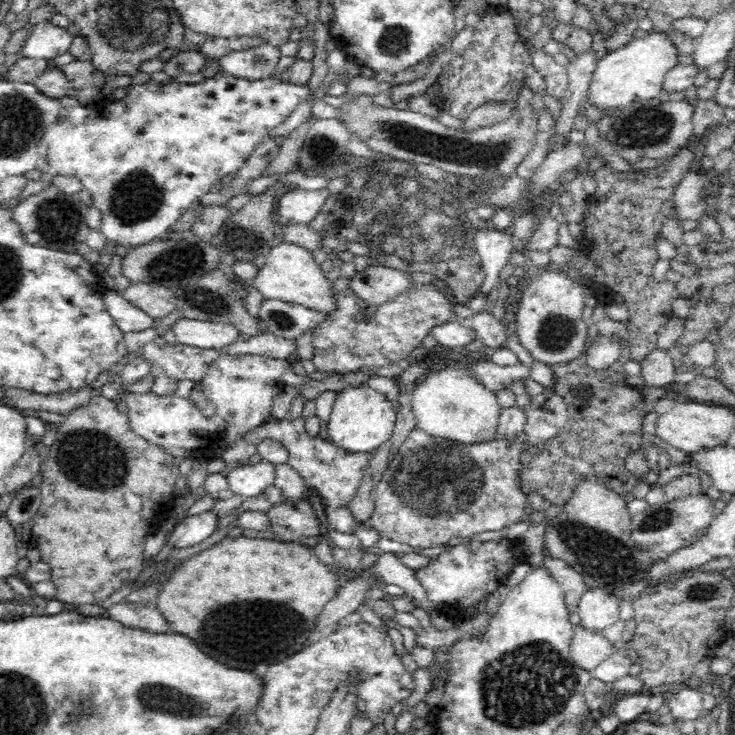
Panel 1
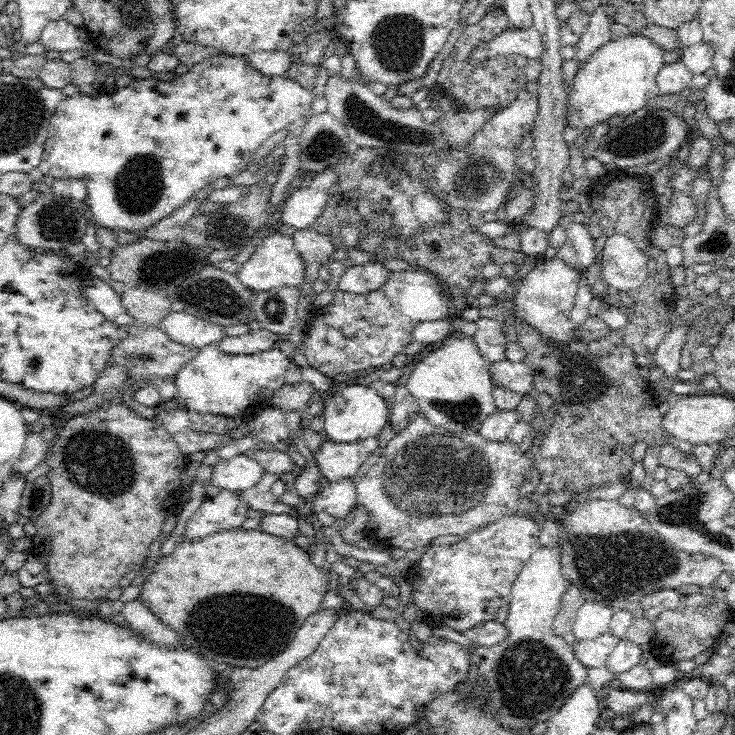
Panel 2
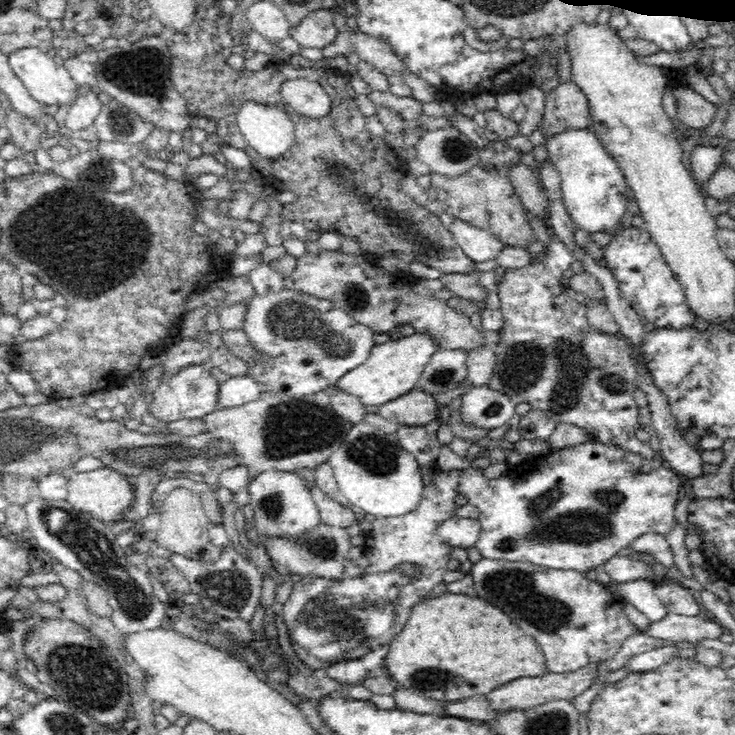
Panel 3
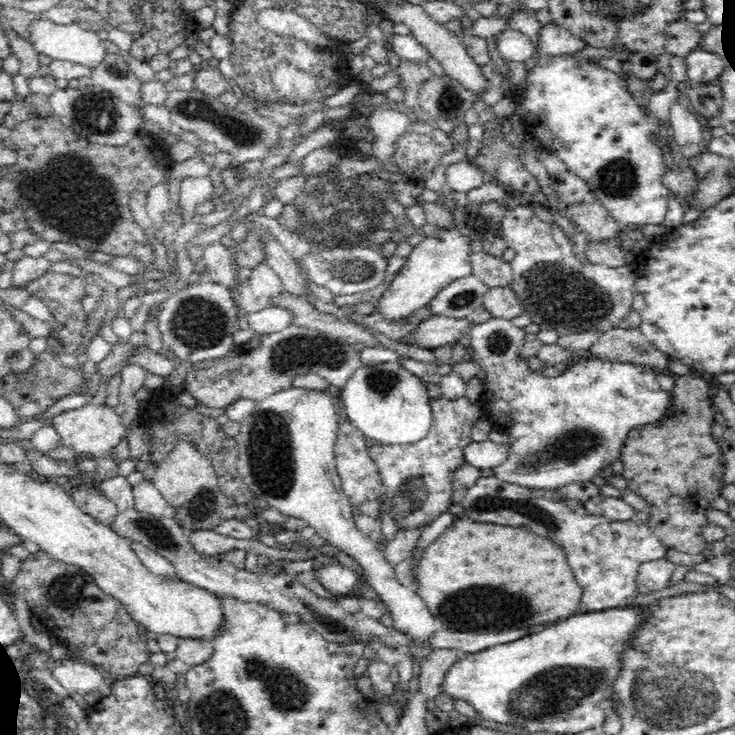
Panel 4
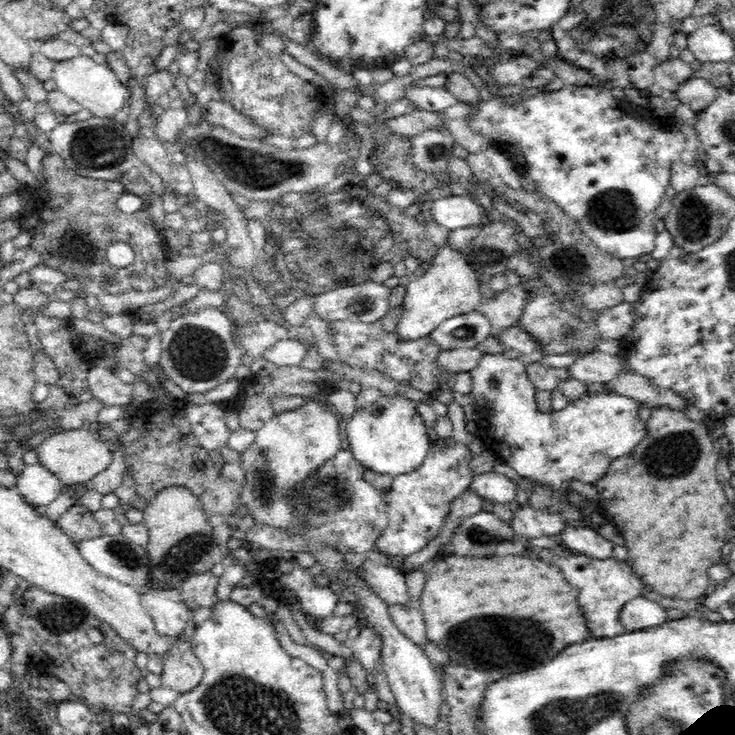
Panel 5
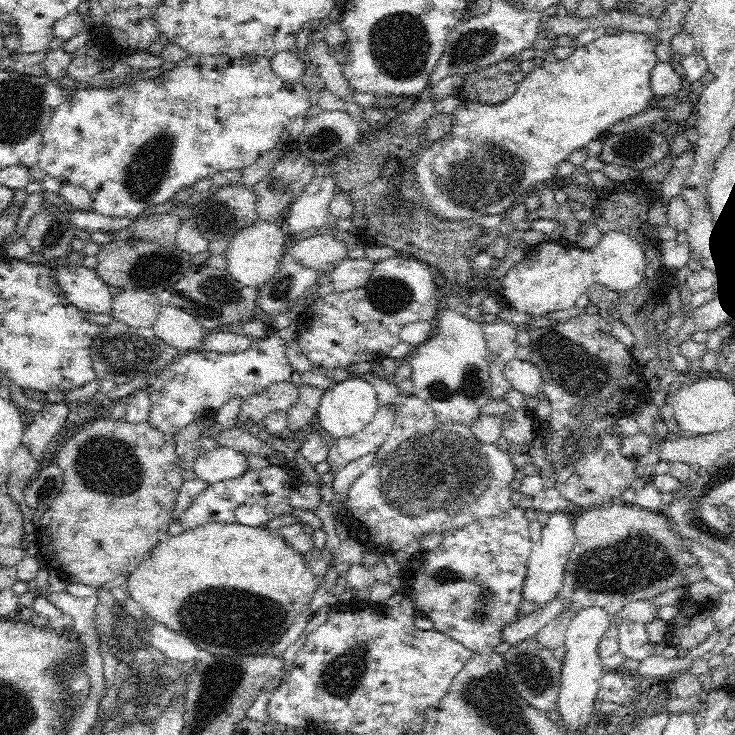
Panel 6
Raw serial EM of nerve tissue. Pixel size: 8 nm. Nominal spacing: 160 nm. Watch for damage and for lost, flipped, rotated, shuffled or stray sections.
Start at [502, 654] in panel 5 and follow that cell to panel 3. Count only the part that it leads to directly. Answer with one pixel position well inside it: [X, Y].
[455, 646]

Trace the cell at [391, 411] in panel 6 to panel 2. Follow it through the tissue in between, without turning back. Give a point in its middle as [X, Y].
[337, 461]

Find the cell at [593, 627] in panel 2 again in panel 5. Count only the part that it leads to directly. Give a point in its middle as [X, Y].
[172, 618]

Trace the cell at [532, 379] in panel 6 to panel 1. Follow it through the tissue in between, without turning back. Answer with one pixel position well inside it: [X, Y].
[495, 378]

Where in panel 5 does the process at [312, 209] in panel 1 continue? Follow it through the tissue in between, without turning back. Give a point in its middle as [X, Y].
[459, 212]

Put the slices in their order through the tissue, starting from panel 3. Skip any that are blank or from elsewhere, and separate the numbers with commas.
3, 4, 5, 1, 2, 6

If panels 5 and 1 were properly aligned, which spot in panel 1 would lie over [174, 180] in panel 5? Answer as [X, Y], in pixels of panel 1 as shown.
[574, 161]

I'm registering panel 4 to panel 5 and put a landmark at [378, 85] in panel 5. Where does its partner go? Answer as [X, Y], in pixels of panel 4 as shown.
[381, 48]

